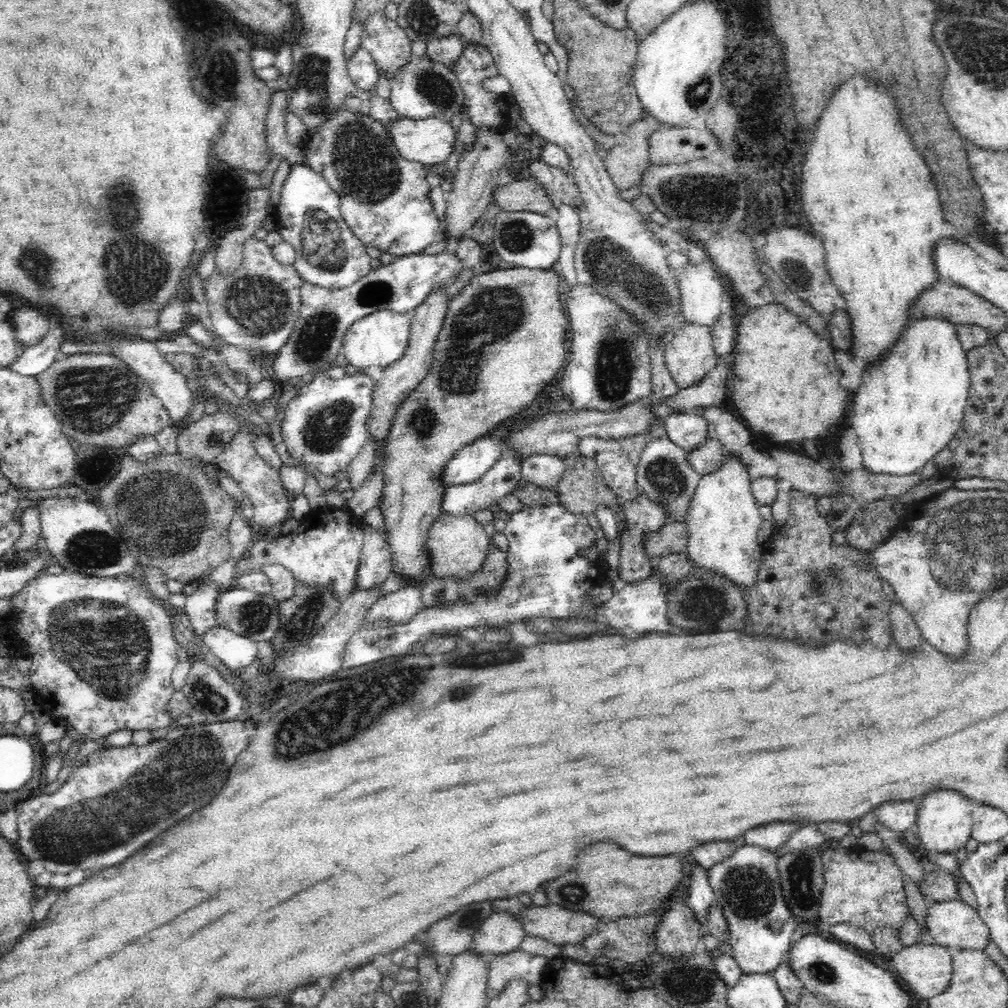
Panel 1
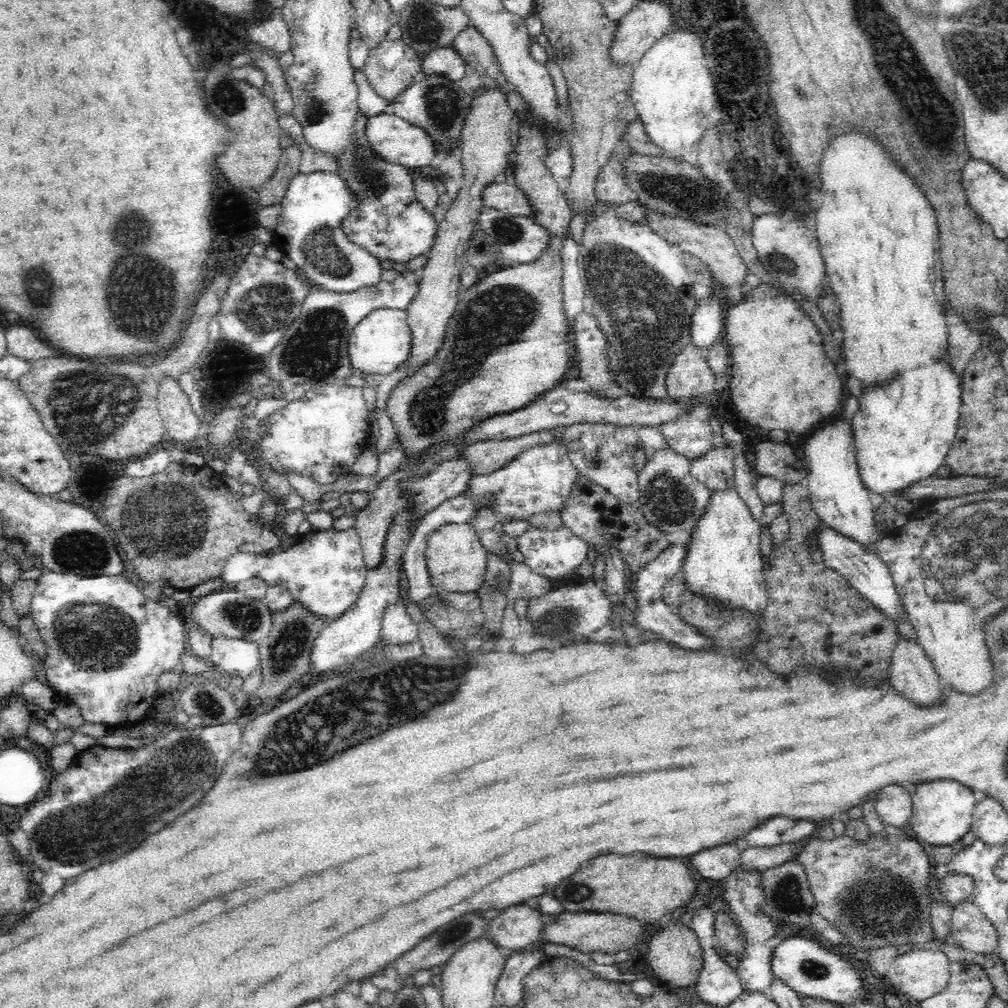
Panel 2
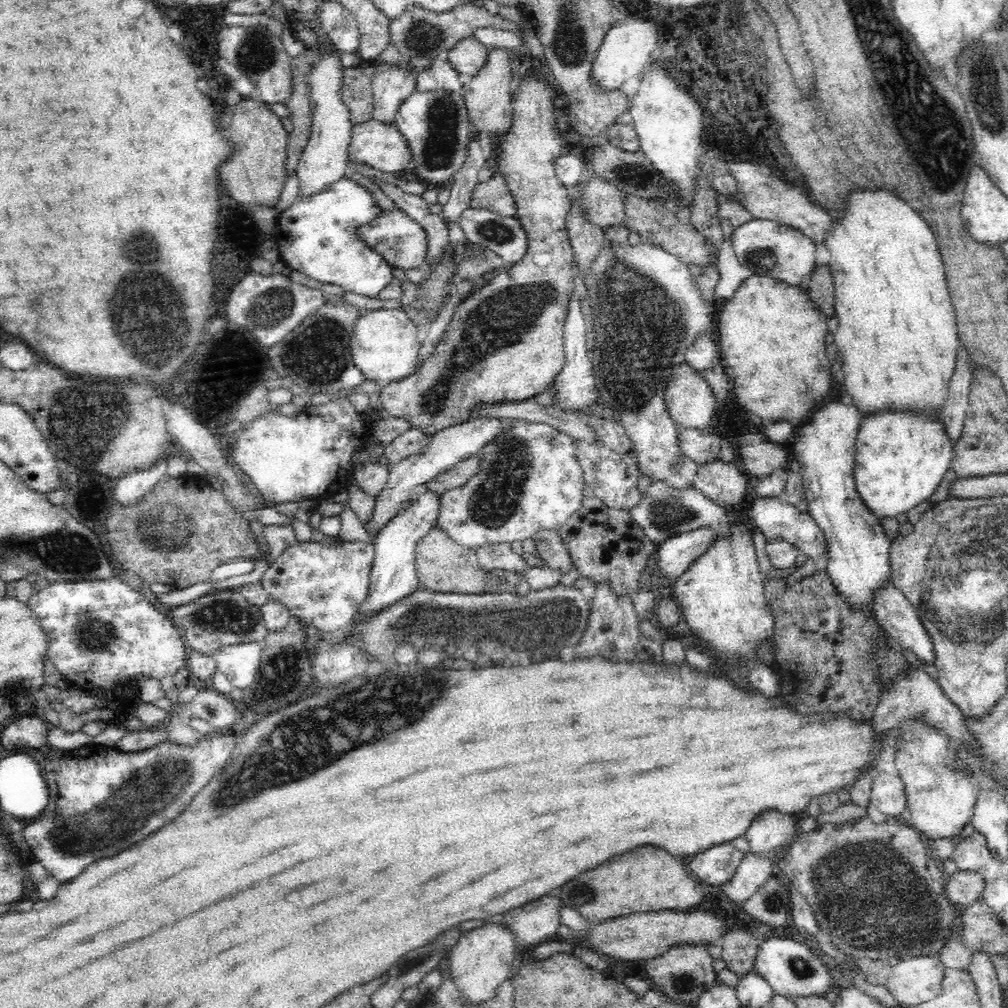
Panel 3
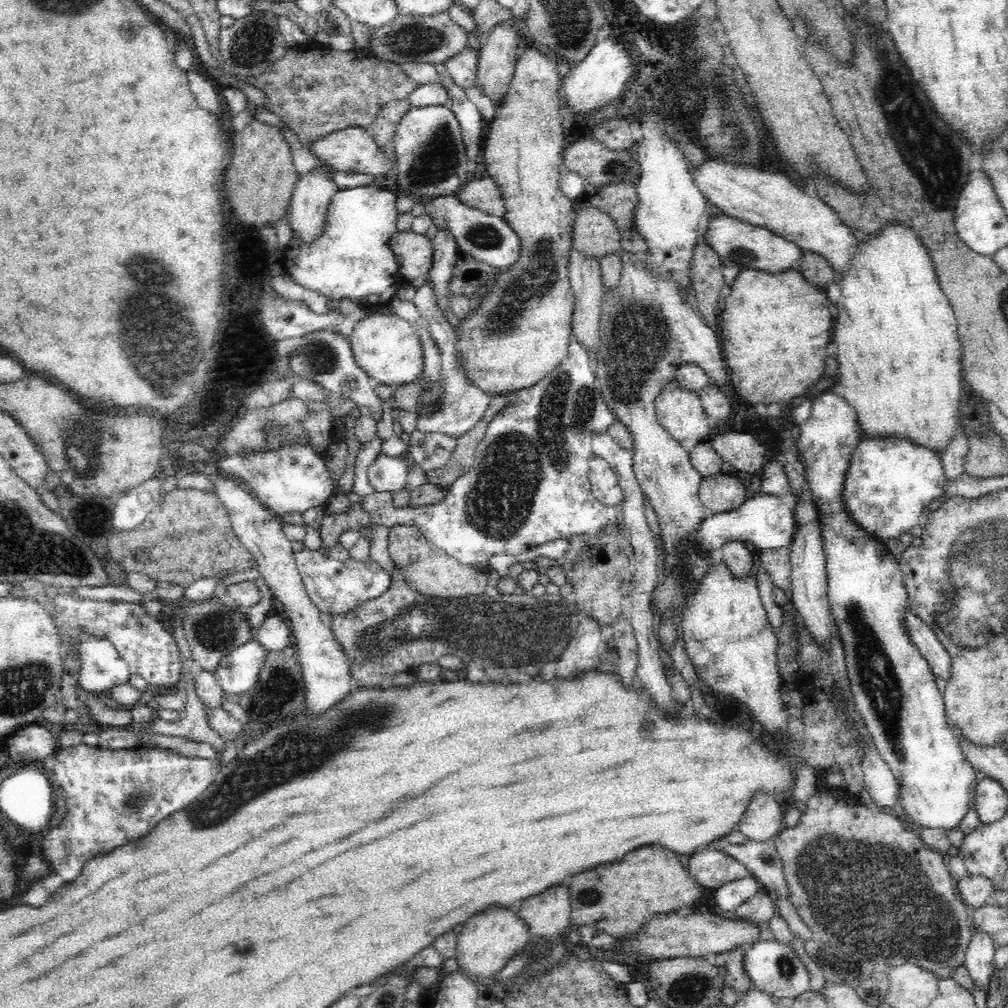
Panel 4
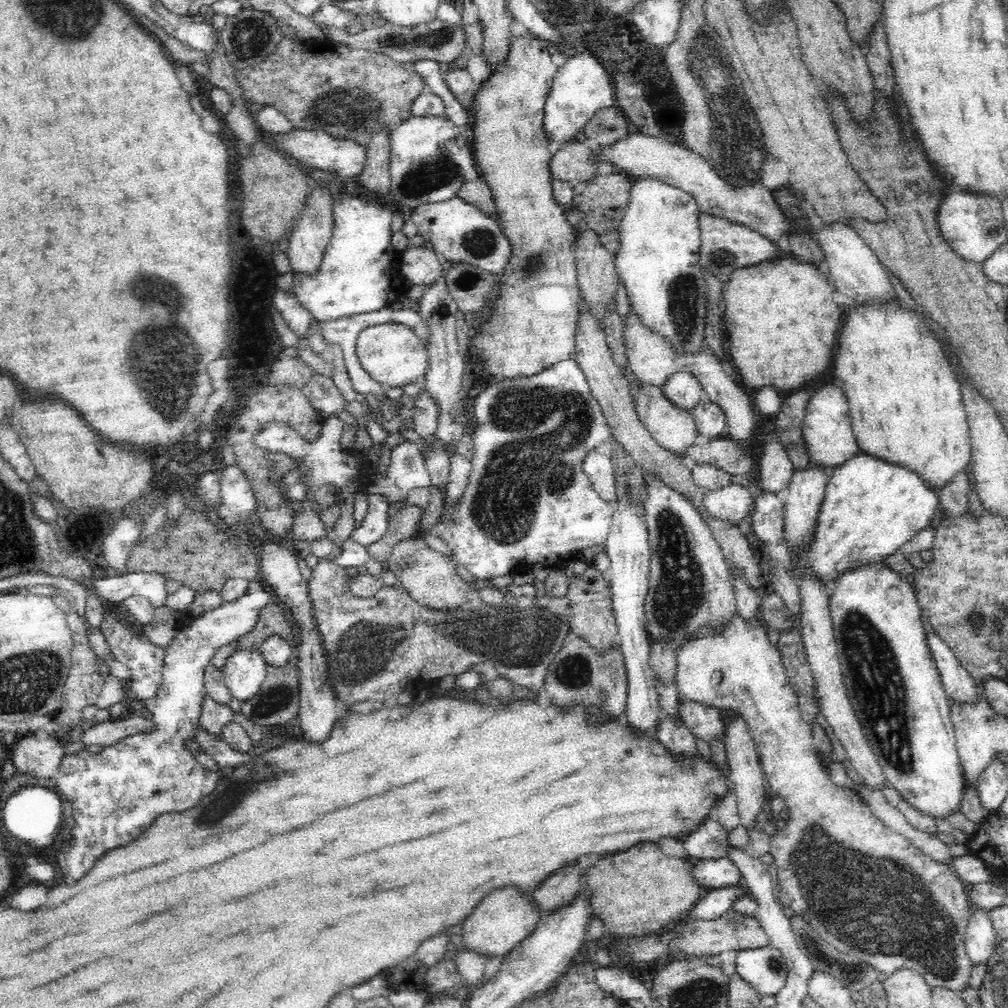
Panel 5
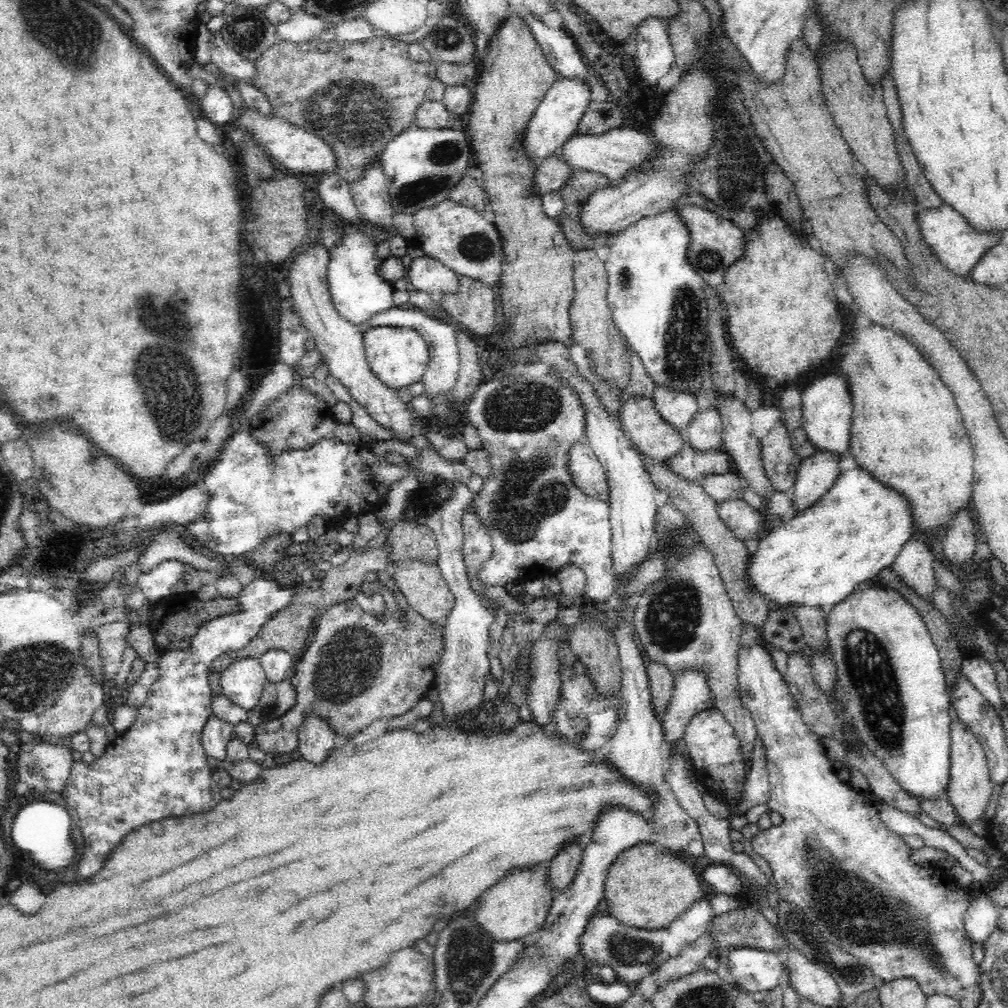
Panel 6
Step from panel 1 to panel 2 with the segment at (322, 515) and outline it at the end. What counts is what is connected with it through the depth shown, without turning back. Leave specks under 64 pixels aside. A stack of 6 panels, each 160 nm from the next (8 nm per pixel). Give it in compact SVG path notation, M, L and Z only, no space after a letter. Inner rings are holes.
M331 527L299 534L290 548L276 554L236 553L228 559L220 577L226 583L260 579L269 586L284 586L292 591L294 601L302 601L310 611L328 620L340 616L355 602L364 587L367 572L356 529Z

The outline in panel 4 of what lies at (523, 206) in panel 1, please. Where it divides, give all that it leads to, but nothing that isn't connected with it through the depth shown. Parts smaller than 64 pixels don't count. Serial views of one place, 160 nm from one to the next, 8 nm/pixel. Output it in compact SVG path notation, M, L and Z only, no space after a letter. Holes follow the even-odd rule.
M484 173L470 177L456 192L456 196L459 197L462 204L480 212L500 218L506 214L506 203L504 203L498 183Z

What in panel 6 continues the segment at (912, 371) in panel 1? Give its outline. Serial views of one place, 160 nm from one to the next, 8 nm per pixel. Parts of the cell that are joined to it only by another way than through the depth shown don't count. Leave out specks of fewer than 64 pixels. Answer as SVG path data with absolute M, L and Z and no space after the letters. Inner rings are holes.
M858 466L853 470L840 471L833 485L820 497L820 500L818 500L812 508L808 508L806 512L794 514L792 520L776 525L764 538L758 540L757 548L755 552L752 552L752 558L750 558L750 564L748 564L749 582L750 585L754 585L760 593L764 594L764 597L768 598L770 604L774 606L788 607L804 604L820 608L820 606L826 604L833 605L839 600L842 600L845 596L848 596L857 584L876 578L880 570L886 568L886 566L891 566L896 556L900 554L904 545L915 533L916 521L914 521L914 507L912 507L910 499L906 497L906 493L902 493L902 491L888 486L886 482L882 482L882 480L878 479L876 475L872 475L866 468Z

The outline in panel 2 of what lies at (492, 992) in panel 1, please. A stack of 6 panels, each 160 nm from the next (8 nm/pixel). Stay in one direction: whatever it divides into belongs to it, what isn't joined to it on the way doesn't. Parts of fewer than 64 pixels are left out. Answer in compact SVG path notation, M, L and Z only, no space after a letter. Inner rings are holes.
M514 951L504 961L503 969L496 981L495 1004L514 1007L524 998L524 978L528 972L544 964L549 956L542 951Z

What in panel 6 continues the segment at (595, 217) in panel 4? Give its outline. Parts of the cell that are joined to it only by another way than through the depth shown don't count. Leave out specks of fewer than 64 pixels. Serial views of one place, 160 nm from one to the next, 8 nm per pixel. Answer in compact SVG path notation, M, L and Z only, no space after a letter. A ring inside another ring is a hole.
M582 249L576 252L574 258L573 279L576 287L575 300L573 301L571 310L571 318L573 326L575 326L574 344L582 346L585 350L586 357L590 359L590 366L595 364L599 369L597 372L603 374L606 379L610 379L616 387L625 390L628 386L631 376L630 356L627 348L624 347L625 339L619 326L616 325L615 314L611 308L611 302L608 301L608 273L605 263L598 258L598 254L594 249Z

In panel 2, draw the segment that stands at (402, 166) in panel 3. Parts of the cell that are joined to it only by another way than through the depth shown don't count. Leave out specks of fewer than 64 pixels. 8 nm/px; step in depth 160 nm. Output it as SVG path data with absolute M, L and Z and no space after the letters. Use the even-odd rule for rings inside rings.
M380 114L374 118L368 118L365 134L368 143L380 157L394 163L402 164L404 167L414 168L417 166L429 166L430 162L440 154L436 139L420 127L394 114Z

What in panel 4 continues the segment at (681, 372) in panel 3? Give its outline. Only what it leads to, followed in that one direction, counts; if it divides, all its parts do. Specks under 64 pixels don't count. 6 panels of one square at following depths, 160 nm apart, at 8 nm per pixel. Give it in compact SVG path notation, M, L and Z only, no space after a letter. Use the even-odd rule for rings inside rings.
M673 378L662 387L655 405L658 421L675 440L687 445L707 440L710 417L702 407L699 392L682 387Z

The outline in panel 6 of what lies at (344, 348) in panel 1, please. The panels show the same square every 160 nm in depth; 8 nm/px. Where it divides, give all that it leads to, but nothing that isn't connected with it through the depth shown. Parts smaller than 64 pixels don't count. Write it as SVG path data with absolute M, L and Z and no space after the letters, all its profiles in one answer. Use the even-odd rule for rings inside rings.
M378 326L364 330L363 345L372 373L386 386L395 390L421 382L428 371L429 350L422 337L412 329Z

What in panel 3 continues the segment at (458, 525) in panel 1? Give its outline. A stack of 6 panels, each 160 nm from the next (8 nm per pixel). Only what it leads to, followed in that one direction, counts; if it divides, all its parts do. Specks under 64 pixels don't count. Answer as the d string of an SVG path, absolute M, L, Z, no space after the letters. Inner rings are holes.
M431 528L415 548L415 571L421 589L434 592L476 595L484 593L487 570L480 565L477 549L458 543L446 529Z

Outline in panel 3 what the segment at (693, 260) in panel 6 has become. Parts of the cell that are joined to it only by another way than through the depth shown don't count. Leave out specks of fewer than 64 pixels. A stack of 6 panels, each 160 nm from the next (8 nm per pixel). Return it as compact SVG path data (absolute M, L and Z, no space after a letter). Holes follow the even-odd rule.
M752 219L732 232L732 247L740 263L754 274L771 276L788 286L805 286L816 270L816 241L794 225L770 219Z

